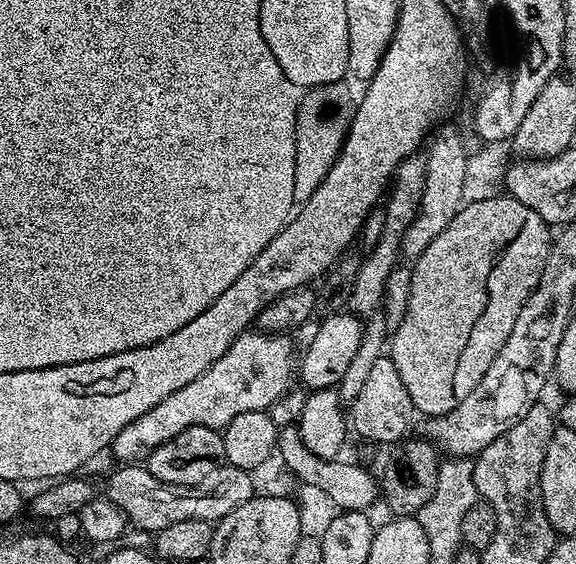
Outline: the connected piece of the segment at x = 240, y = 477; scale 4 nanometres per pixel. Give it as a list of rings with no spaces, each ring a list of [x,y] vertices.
[[[229,463],[197,484],[162,482],[162,478],[154,478],[154,474],[150,474],[144,466],[120,466],[117,469],[108,480],[107,499],[124,512],[127,523],[133,529],[153,534],[166,530],[166,526],[174,522],[186,522],[186,518],[215,522],[230,514],[230,510],[238,510],[242,502],[252,499],[254,495],[253,473]]]

